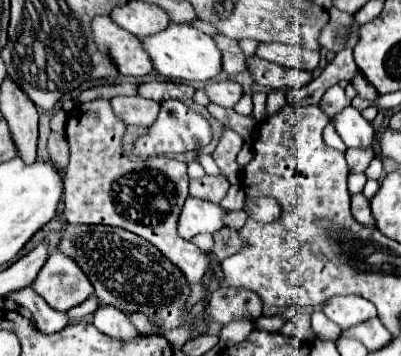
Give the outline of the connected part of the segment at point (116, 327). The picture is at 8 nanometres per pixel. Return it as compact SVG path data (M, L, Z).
M100 305L94 313L94 321L92 321L102 333L114 337L114 339L130 339L130 337L136 337L138 331L132 327L132 323L128 321L128 317L110 307L110 305Z

